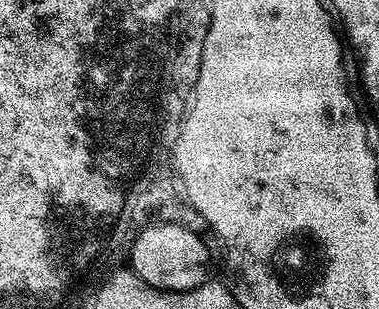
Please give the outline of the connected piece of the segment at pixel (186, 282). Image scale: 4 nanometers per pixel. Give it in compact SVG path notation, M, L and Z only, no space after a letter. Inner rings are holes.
M150 223L131 246L130 269L151 287L167 291L185 291L208 281L209 250L203 236L175 223Z

